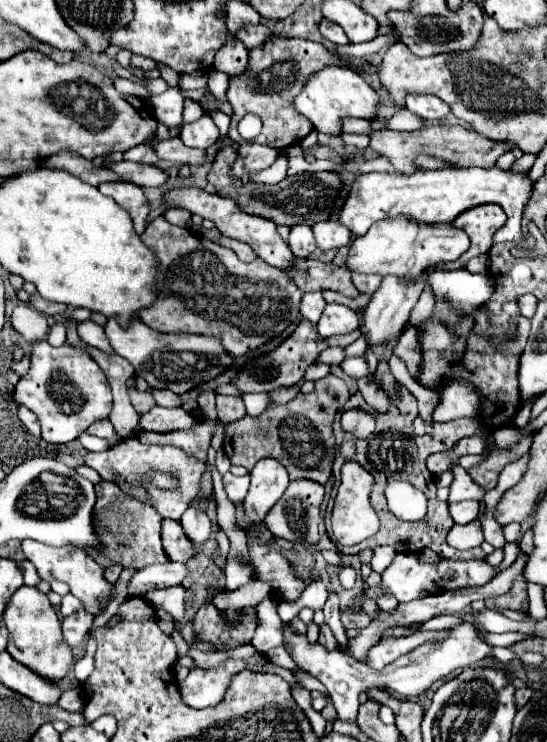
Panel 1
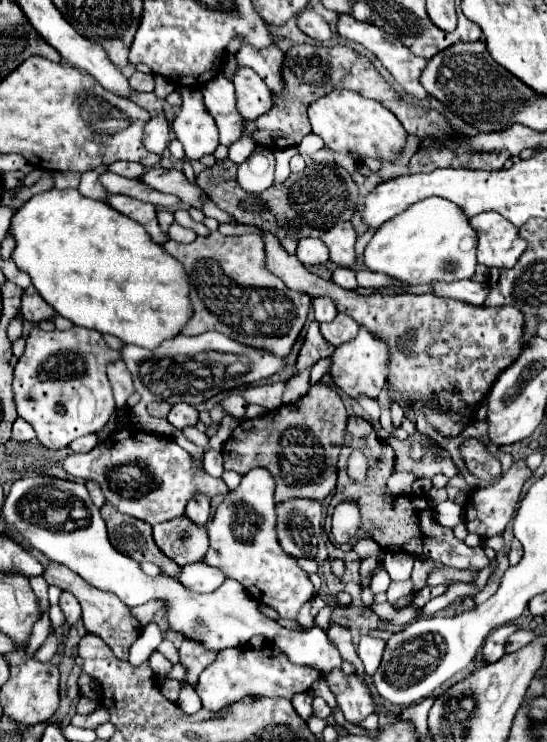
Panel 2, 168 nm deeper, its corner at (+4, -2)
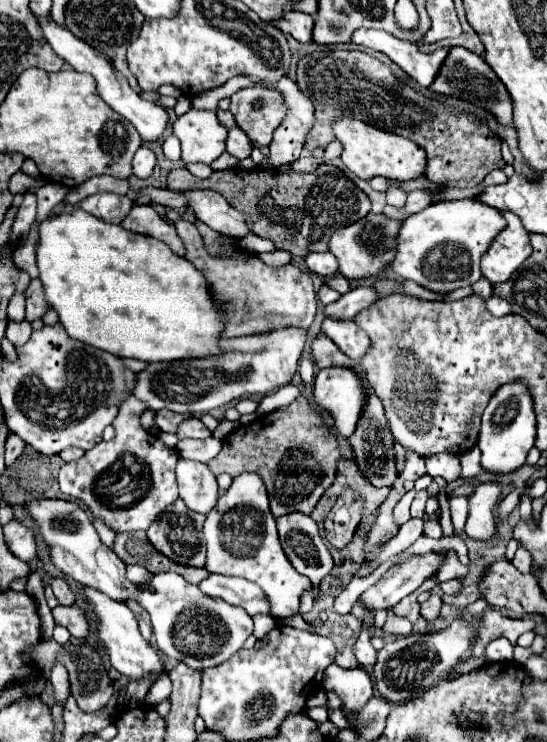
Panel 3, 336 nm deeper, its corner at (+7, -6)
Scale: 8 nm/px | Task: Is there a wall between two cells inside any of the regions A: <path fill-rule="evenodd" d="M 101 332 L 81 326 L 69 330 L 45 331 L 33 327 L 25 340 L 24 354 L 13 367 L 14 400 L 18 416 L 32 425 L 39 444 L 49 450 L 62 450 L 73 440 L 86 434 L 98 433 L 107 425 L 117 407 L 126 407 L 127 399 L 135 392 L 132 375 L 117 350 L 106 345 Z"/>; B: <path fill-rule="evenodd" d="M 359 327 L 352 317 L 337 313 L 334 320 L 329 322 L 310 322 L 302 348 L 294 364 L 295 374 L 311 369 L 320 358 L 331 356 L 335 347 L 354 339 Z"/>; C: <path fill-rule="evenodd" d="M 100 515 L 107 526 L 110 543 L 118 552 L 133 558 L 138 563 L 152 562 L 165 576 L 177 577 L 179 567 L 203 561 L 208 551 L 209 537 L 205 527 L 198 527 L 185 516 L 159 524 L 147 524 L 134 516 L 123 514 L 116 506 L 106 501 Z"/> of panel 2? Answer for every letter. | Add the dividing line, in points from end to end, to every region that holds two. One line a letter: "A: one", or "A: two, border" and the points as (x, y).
A: two, border (120, 359), (113, 359), (105, 366), (105, 374), (109, 381), (116, 407)
B: two, border (319, 323), (318, 328), (321, 335), (334, 347)
C: two, border (153, 525), (153, 540), (178, 567)

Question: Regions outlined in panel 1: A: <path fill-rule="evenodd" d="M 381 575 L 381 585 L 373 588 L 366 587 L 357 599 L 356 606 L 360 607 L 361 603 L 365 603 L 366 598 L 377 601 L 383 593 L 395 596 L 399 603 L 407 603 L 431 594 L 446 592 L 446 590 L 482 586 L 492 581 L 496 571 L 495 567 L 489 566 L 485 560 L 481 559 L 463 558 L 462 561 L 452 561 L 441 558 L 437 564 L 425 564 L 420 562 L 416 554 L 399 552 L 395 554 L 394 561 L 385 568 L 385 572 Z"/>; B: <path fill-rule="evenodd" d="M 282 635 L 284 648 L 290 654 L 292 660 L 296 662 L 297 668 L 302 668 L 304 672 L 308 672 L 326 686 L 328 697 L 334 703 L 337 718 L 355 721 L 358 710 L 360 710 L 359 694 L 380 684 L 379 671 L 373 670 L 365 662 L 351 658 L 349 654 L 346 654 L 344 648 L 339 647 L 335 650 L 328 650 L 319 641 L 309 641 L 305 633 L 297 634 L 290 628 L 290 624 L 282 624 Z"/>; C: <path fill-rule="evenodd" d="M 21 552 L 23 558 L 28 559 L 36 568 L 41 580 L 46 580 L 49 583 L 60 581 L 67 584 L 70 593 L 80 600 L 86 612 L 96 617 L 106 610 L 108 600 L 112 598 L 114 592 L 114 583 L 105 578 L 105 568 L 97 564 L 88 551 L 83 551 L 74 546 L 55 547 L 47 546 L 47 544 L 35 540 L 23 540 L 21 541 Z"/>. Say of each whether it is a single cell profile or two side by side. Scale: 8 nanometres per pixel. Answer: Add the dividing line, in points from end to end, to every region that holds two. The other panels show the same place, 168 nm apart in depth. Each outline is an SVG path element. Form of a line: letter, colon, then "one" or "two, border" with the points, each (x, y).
A: one
B: one
C: one

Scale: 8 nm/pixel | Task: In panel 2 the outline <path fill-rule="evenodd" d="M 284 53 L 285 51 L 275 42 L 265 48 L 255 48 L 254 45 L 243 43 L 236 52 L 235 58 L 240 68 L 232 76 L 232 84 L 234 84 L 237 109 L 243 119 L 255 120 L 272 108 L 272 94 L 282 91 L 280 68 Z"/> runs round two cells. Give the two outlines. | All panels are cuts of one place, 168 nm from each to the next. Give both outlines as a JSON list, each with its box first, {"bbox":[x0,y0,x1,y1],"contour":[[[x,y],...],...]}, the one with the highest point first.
[{"bbox":[235,42,285,93],"contour":[[[275,42],[265,48],[255,48],[254,45],[243,43],[235,58],[239,66],[253,68],[272,93],[280,93],[282,91],[280,68],[284,53],[285,51]]]},{"bbox":[232,67,273,120],"contour":[[[239,67],[232,76],[237,109],[243,119],[255,120],[272,108],[273,93],[253,68]]]}]

